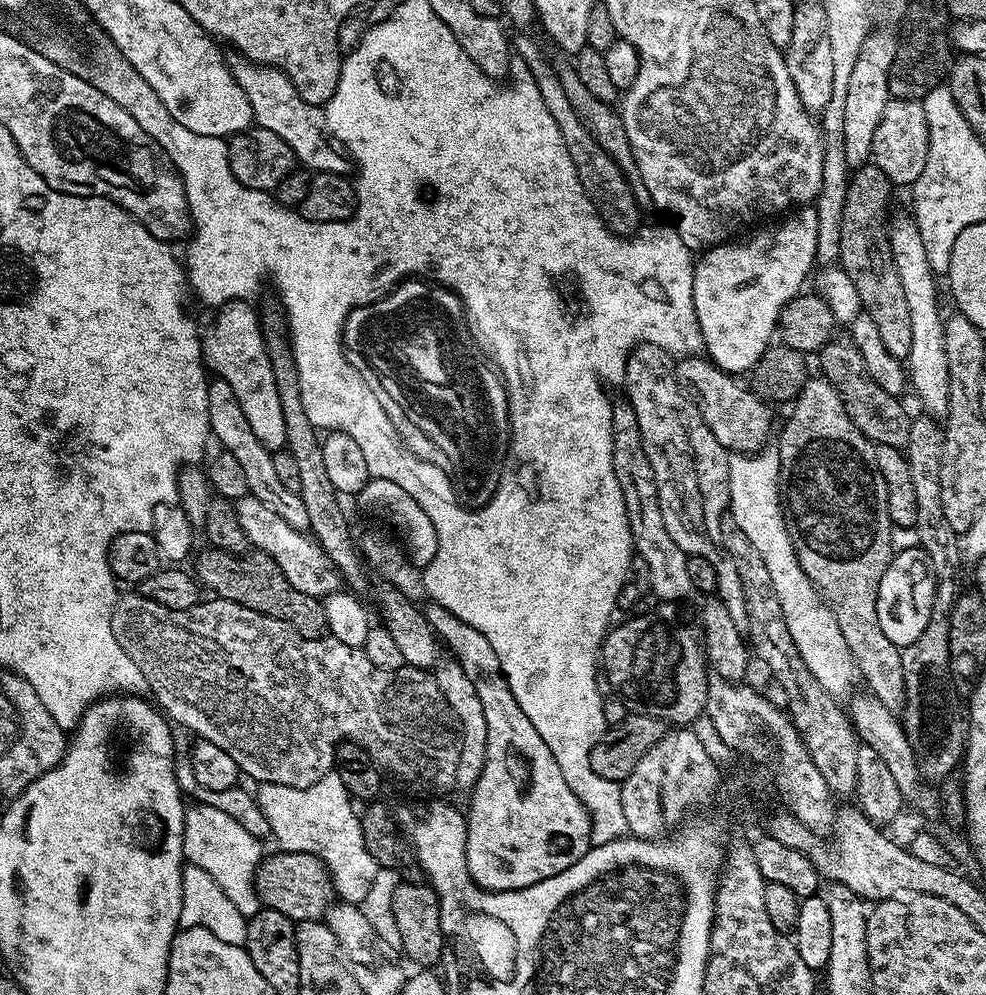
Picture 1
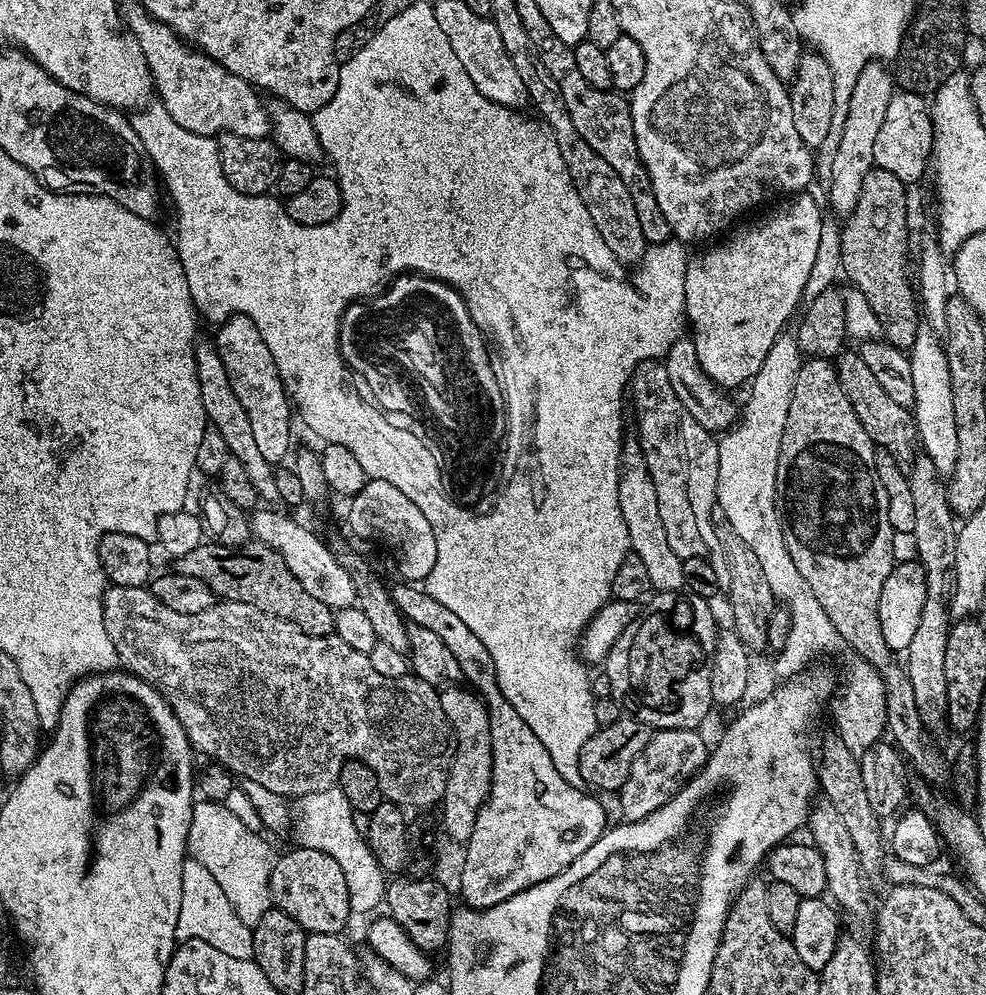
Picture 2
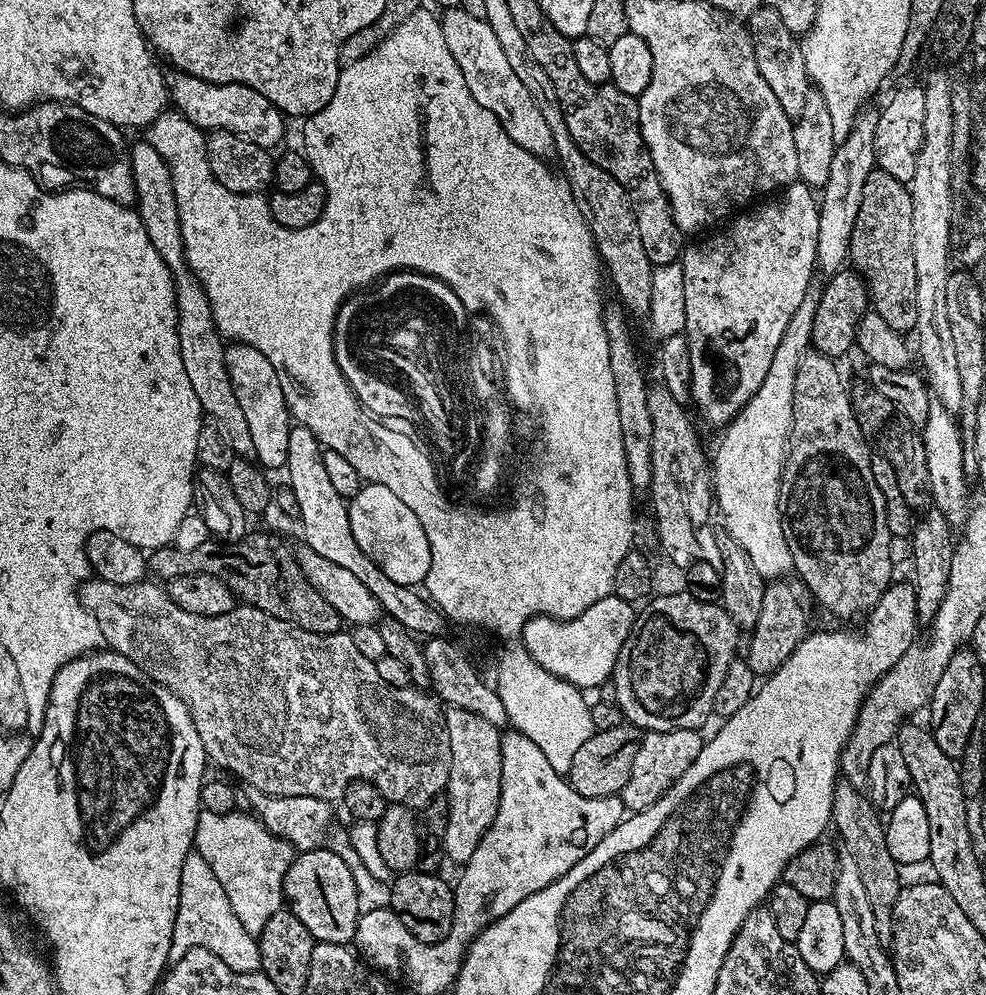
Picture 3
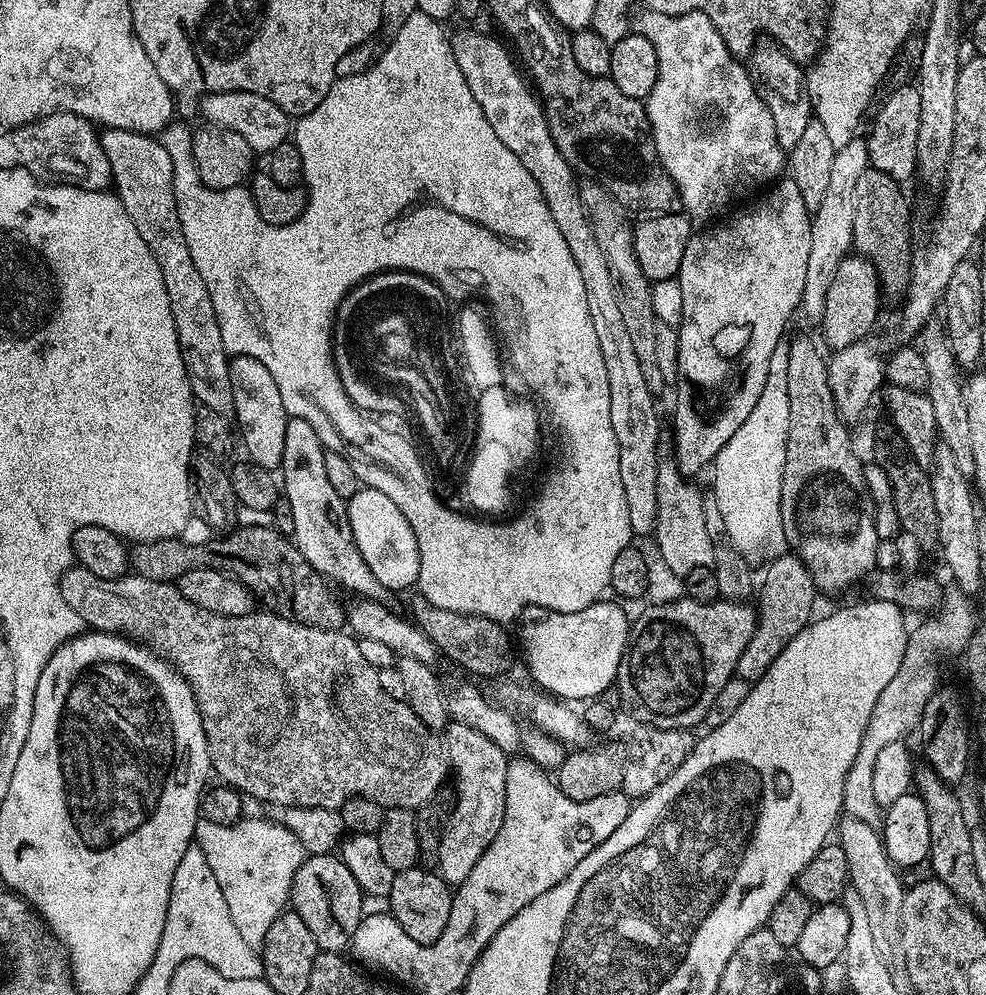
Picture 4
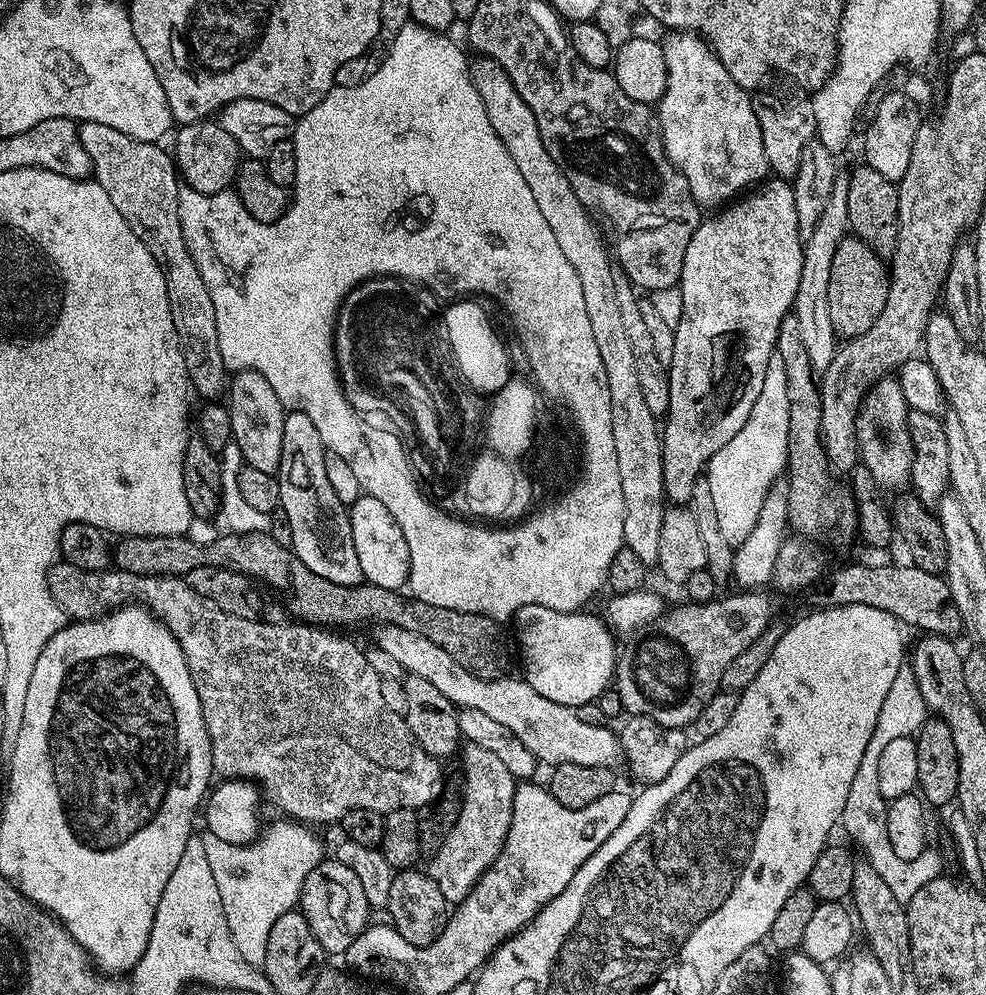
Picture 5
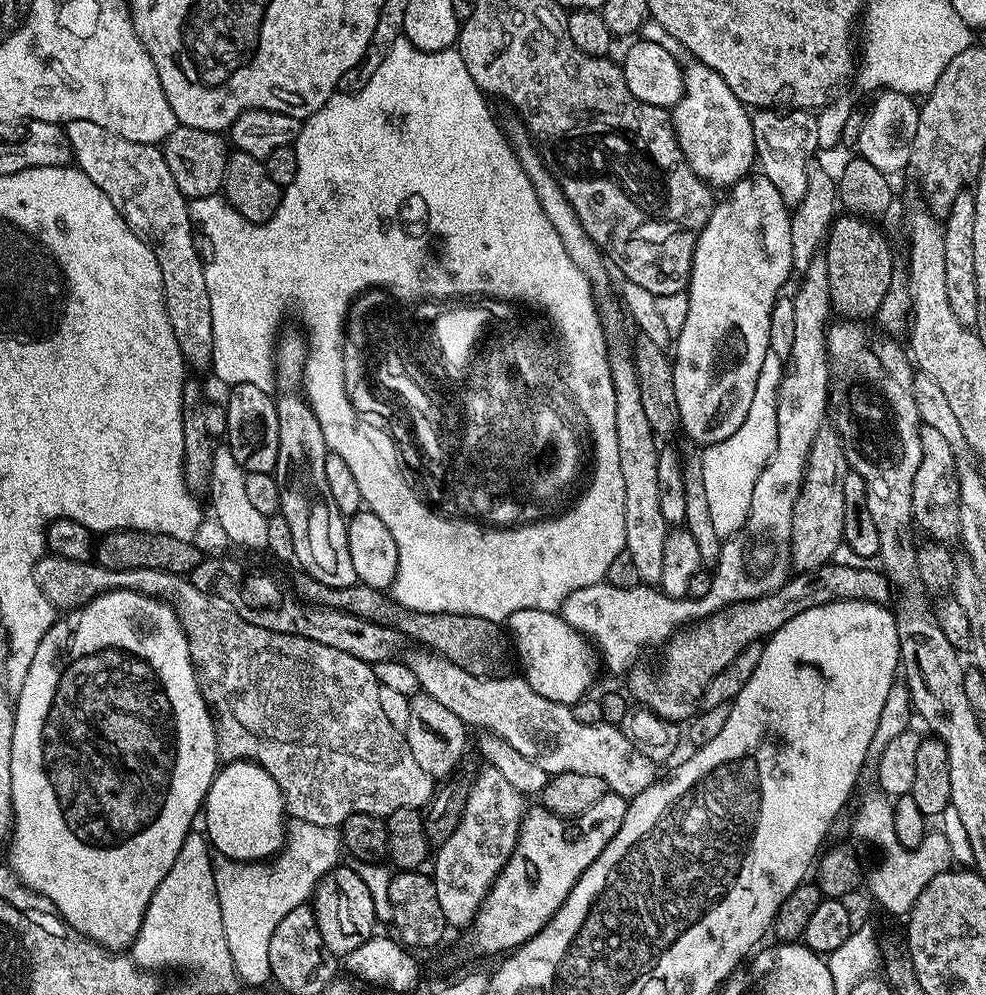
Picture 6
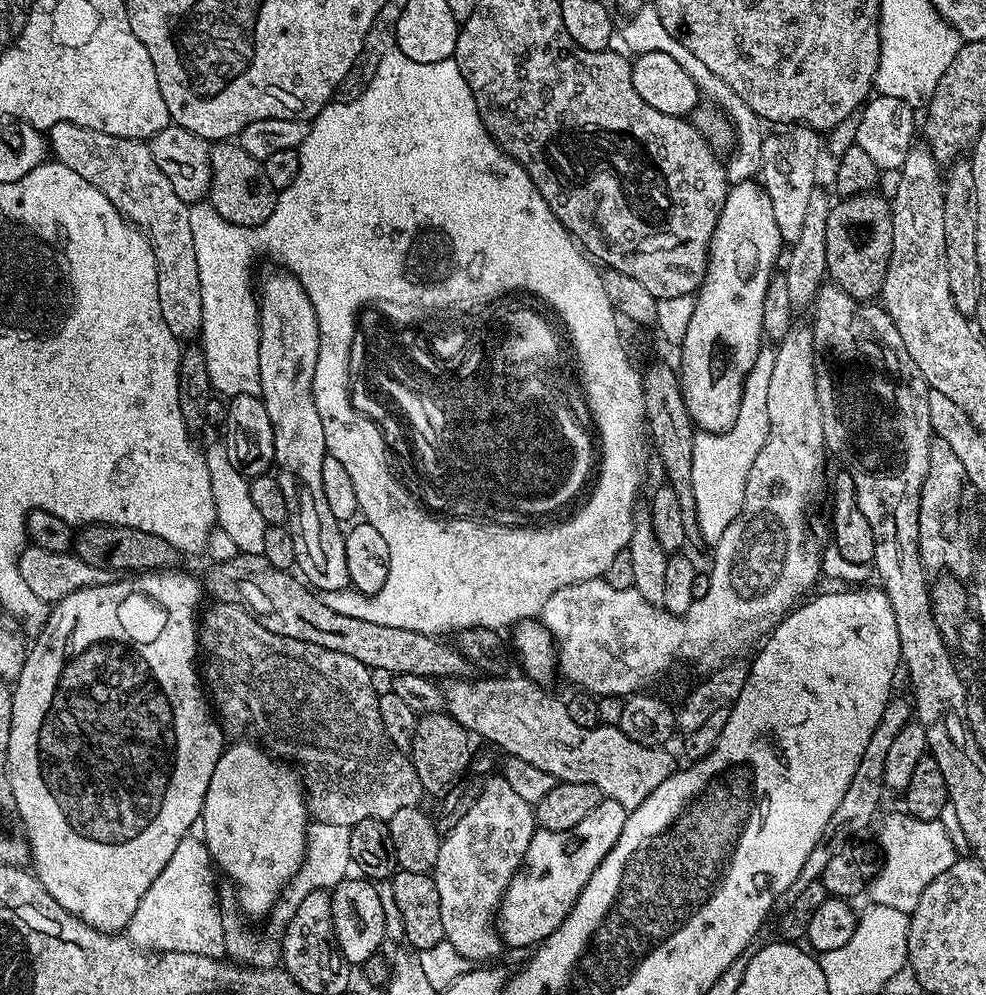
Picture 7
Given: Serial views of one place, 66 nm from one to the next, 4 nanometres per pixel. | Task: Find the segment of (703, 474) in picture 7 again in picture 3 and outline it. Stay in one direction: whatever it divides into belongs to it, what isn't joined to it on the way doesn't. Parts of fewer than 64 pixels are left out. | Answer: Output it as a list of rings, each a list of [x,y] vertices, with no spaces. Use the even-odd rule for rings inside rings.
[[[813,278],[806,286],[801,305],[794,310],[782,339],[774,350],[773,361],[750,402],[743,407],[723,431],[716,456],[712,458],[714,500],[724,515],[723,527],[729,536],[750,554],[754,570],[766,578],[784,578],[793,571],[790,546],[782,534],[780,517],[780,480],[792,428],[794,376],[798,362],[809,351],[814,317],[824,293],[823,281]]]

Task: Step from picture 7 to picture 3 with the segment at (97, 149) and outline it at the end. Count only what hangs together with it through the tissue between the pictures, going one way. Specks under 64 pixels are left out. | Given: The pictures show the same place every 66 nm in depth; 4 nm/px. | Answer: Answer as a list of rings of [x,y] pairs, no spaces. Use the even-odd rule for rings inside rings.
[[[140,142],[133,148],[131,145],[130,161],[132,184],[136,188],[134,207],[146,226],[146,234],[150,234],[150,242],[154,242],[154,248],[160,252],[162,262],[166,262],[176,287],[178,342],[182,350],[182,364],[186,366],[186,374],[190,374],[190,386],[194,386],[194,394],[198,394],[200,411],[227,437],[227,442],[237,457],[251,457],[254,442],[250,442],[250,426],[246,426],[246,414],[242,414],[242,405],[239,404],[238,398],[234,398],[234,386],[226,370],[225,341],[216,329],[208,295],[184,257],[184,232],[180,228],[174,184],[170,178],[168,164],[162,158],[162,154],[158,154],[158,150],[154,150],[154,146],[146,142]]]

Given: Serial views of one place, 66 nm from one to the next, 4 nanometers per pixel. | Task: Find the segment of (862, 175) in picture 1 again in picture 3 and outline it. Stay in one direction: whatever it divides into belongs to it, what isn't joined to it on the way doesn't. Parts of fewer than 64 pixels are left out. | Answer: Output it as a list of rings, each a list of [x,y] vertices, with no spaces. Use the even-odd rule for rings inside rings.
[[[879,170],[866,178],[858,219],[850,234],[848,260],[868,288],[868,303],[890,329],[908,334],[918,322],[913,251],[913,203],[909,185]]]

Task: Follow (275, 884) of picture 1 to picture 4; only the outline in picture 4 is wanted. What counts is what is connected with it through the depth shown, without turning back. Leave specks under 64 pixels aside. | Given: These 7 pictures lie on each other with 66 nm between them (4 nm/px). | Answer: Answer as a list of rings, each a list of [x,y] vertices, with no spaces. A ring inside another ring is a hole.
[[[309,855],[302,862],[298,874],[294,874],[290,908],[291,911],[298,914],[298,918],[302,918],[302,922],[306,922],[310,934],[314,934],[314,942],[320,952],[343,953],[351,945],[354,938],[354,930],[358,930],[361,920],[364,919],[362,912],[364,898],[364,892],[361,891],[358,882],[355,881],[354,875],[344,865],[339,855]]]

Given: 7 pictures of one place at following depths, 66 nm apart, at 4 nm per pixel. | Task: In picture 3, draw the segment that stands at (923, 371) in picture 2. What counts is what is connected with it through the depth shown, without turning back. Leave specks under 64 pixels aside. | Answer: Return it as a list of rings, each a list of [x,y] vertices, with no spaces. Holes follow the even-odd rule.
[[[933,402],[930,406],[930,414],[926,414],[926,422],[922,425],[922,439],[926,450],[931,503],[935,511],[944,515],[950,526],[963,526],[968,521],[970,511],[970,503],[968,504],[968,480],[970,478],[964,470],[966,444],[960,435],[957,419],[940,403]]]

